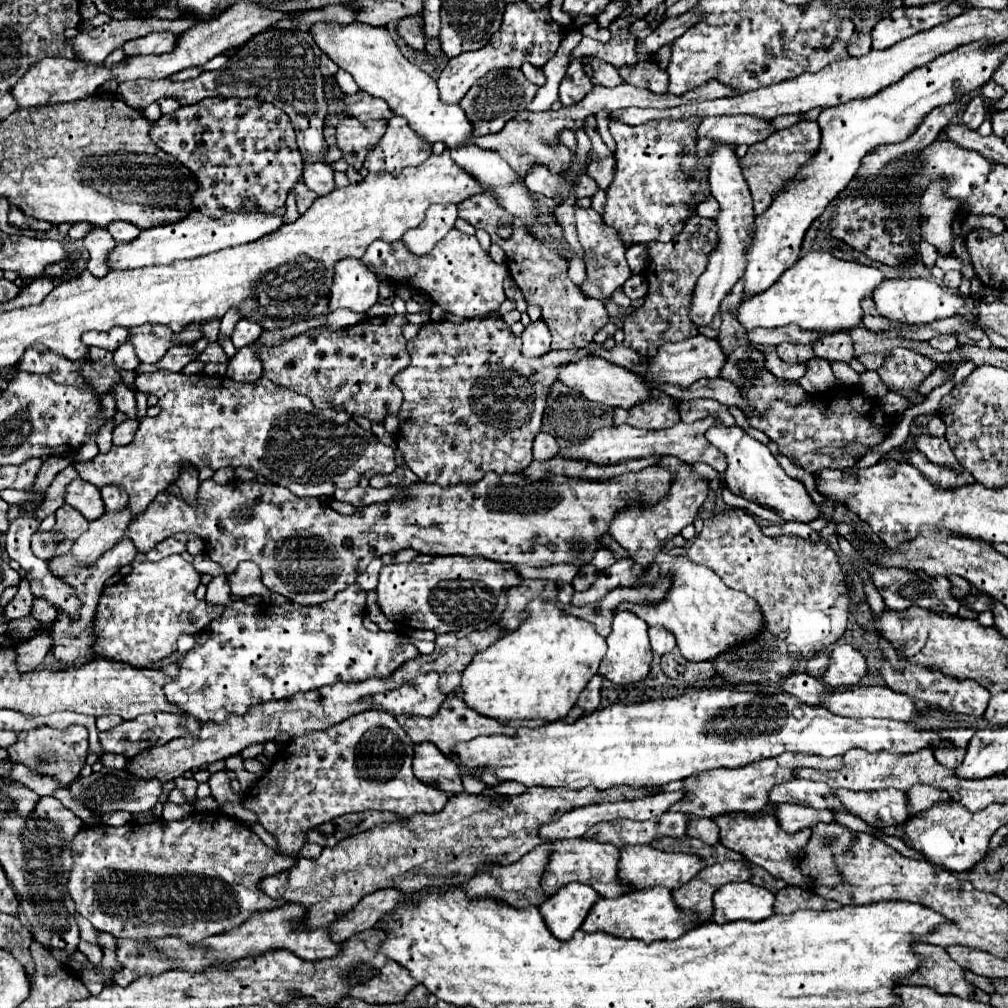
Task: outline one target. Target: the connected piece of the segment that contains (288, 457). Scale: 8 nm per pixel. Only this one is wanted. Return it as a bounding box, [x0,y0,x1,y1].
[73,370,397,516]

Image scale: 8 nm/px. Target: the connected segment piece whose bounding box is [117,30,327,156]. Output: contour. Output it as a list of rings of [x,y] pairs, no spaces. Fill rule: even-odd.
[[[267,30],[259,36],[253,36],[249,44],[239,48],[223,68],[213,72],[203,72],[195,80],[171,82],[171,80],[135,80],[119,84],[117,95],[125,104],[135,110],[145,110],[149,104],[159,98],[175,98],[181,106],[197,104],[203,98],[259,98],[275,102],[277,108],[285,110],[291,116],[291,122],[297,132],[299,150],[305,156],[325,156],[327,142],[323,138],[323,120],[327,116],[327,98],[325,98],[325,78],[319,70],[321,50],[317,48],[309,32],[299,30]]]

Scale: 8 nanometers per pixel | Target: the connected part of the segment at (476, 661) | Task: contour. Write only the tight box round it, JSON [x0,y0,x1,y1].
[461,600,607,722]

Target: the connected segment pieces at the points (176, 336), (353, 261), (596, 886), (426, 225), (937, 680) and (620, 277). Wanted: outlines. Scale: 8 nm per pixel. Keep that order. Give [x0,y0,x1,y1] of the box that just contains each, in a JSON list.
[[129,324,201,364],[329,258,379,312],[541,840,631,898],[401,204,457,256],[879,652,991,716],[575,208,633,302]]

